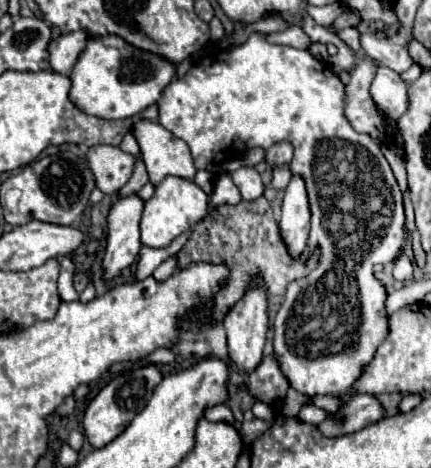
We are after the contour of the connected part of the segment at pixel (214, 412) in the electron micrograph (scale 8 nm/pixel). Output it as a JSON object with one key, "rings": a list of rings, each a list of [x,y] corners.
{"rings":[[[216,404],[216,406],[208,406],[204,410],[204,418],[210,420],[210,422],[226,422],[232,424],[235,418],[233,416],[232,410],[226,408],[224,404]]]}

